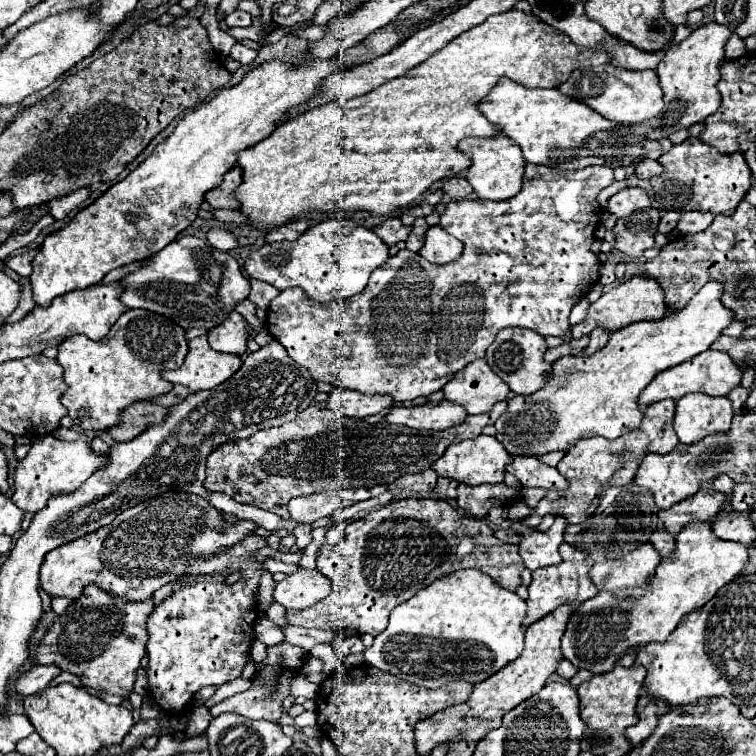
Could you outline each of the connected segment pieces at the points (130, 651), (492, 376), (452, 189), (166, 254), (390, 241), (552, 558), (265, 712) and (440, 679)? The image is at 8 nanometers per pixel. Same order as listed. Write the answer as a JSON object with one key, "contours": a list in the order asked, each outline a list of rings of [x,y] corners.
{"contours":[[[[89,584],[81,598],[69,606],[65,616],[55,618],[51,630],[41,640],[35,662],[57,664],[61,670],[77,674],[89,688],[127,696],[133,690],[135,672],[145,656],[147,616],[151,612],[151,598],[145,602],[129,602]]],[[[473,360],[469,366],[465,366],[463,370],[459,370],[443,388],[443,394],[449,402],[455,402],[459,406],[463,406],[469,414],[483,414],[489,412],[493,408],[495,402],[501,402],[509,396],[509,386],[505,382],[501,382],[501,378],[489,368],[487,360]]],[[[455,176],[443,182],[443,192],[449,194],[453,200],[461,200],[461,198],[469,198],[473,194],[473,188],[463,176]]],[[[183,236],[179,240],[173,240],[161,252],[157,252],[157,254],[149,256],[147,260],[143,260],[139,270],[129,272],[117,284],[123,290],[119,300],[127,308],[145,308],[145,310],[163,314],[167,318],[173,318],[185,330],[189,330],[189,328],[211,330],[211,328],[219,326],[227,318],[227,314],[235,308],[235,304],[239,300],[245,300],[249,296],[249,290],[251,290],[251,284],[241,274],[237,260],[233,256],[229,256],[227,252],[217,250],[207,240],[201,240],[197,236]]],[[[389,218],[389,220],[385,220],[383,224],[375,226],[373,232],[377,232],[377,234],[383,238],[383,242],[385,242],[387,246],[393,246],[393,244],[397,244],[397,242],[407,240],[411,228],[405,226],[399,218]]],[[[555,516],[553,526],[545,532],[525,526],[521,520],[515,520],[511,524],[511,528],[517,530],[517,534],[521,536],[519,554],[529,570],[537,570],[537,568],[553,566],[561,562],[559,544],[563,542],[563,532],[567,524],[569,522],[565,520],[565,516]]],[[[281,642],[281,644],[275,644],[275,646],[267,646],[267,656],[265,660],[261,660],[257,664],[257,670],[251,678],[251,688],[241,692],[241,694],[235,694],[219,704],[215,704],[209,712],[211,716],[219,716],[223,712],[235,712],[235,714],[241,714],[249,720],[271,720],[271,722],[279,722],[281,714],[283,714],[283,708],[281,708],[281,702],[289,696],[289,690],[291,690],[291,682],[293,678],[299,676],[301,668],[305,666],[305,660],[301,656],[301,648],[299,646],[293,646],[289,642]]],[[[459,570],[439,578],[437,582],[419,590],[407,602],[399,604],[391,612],[385,632],[375,636],[373,646],[365,648],[363,656],[367,664],[425,688],[439,688],[455,680],[479,684],[523,652],[521,622],[525,618],[525,612],[525,600],[521,600],[515,592],[509,592],[495,584],[487,574],[479,570]]]]}

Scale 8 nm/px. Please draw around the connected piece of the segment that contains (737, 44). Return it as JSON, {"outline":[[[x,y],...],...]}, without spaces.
{"outline":[[[735,34],[729,38],[731,42],[725,44],[725,60],[735,60],[735,58],[741,58],[745,54],[745,44],[743,40]]]}

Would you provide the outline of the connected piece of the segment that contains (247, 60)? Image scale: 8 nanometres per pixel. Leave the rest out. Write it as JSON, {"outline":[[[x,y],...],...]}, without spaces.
{"outline":[[[235,44],[233,48],[231,48],[231,58],[233,60],[237,60],[239,64],[251,64],[253,60],[255,60],[255,50],[251,50],[251,48],[247,48],[247,46],[243,46],[243,44]]]}

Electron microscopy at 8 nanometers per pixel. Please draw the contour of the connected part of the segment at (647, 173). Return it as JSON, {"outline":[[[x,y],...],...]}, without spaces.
{"outline":[[[641,158],[637,164],[635,164],[635,174],[637,178],[653,178],[657,174],[661,174],[663,166],[657,162],[657,160],[651,160],[651,158]]]}

